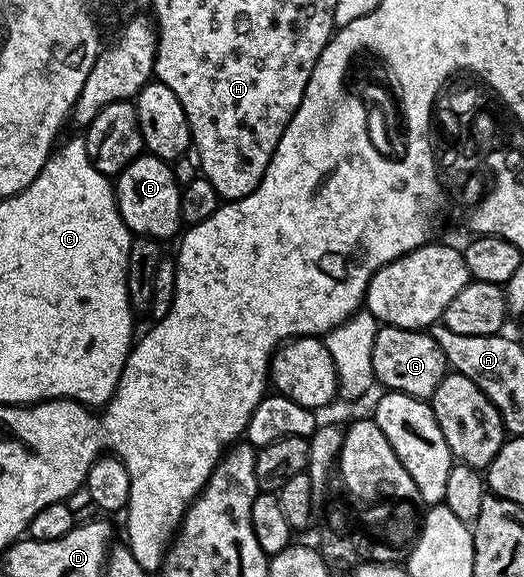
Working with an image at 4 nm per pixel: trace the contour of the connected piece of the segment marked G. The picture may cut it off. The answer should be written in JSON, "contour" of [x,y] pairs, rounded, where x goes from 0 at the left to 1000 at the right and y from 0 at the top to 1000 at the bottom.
{"contour":[[[727,565],[714,584],[716,662],[740,678],[765,678],[792,692],[817,695],[857,643],[855,620],[844,612],[836,591],[828,591],[815,572],[784,574],[765,567]]]}

